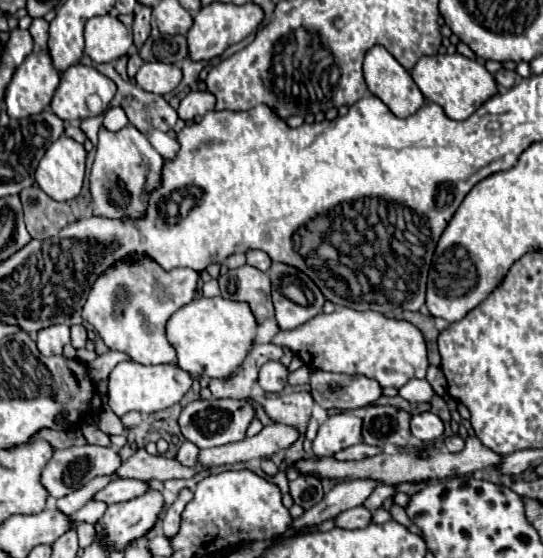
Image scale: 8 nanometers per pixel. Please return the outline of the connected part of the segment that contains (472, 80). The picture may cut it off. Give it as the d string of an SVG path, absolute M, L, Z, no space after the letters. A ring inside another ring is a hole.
M460 53L422 57L416 63L416 67L412 69L412 79L420 87L422 95L428 101L438 103L444 109L444 113L454 121L462 121L462 119L470 117L484 101L488 101L490 97L496 95L494 77L486 71L482 61L468 59Z

